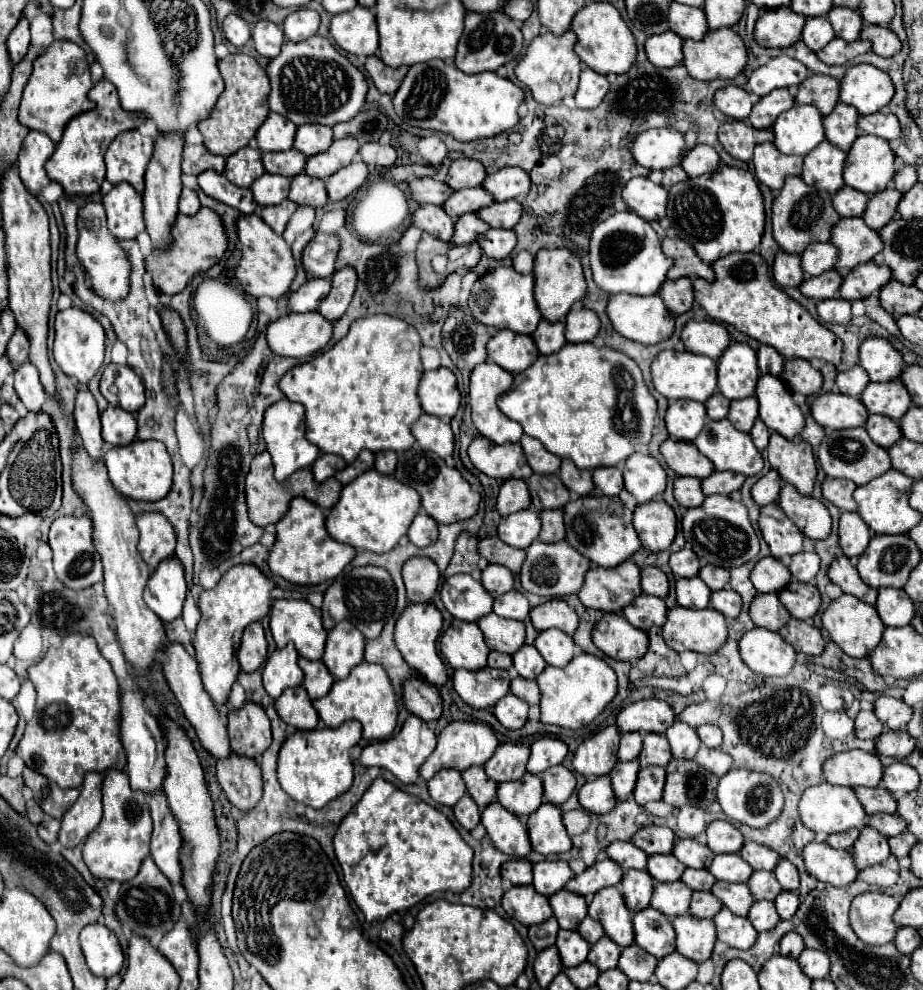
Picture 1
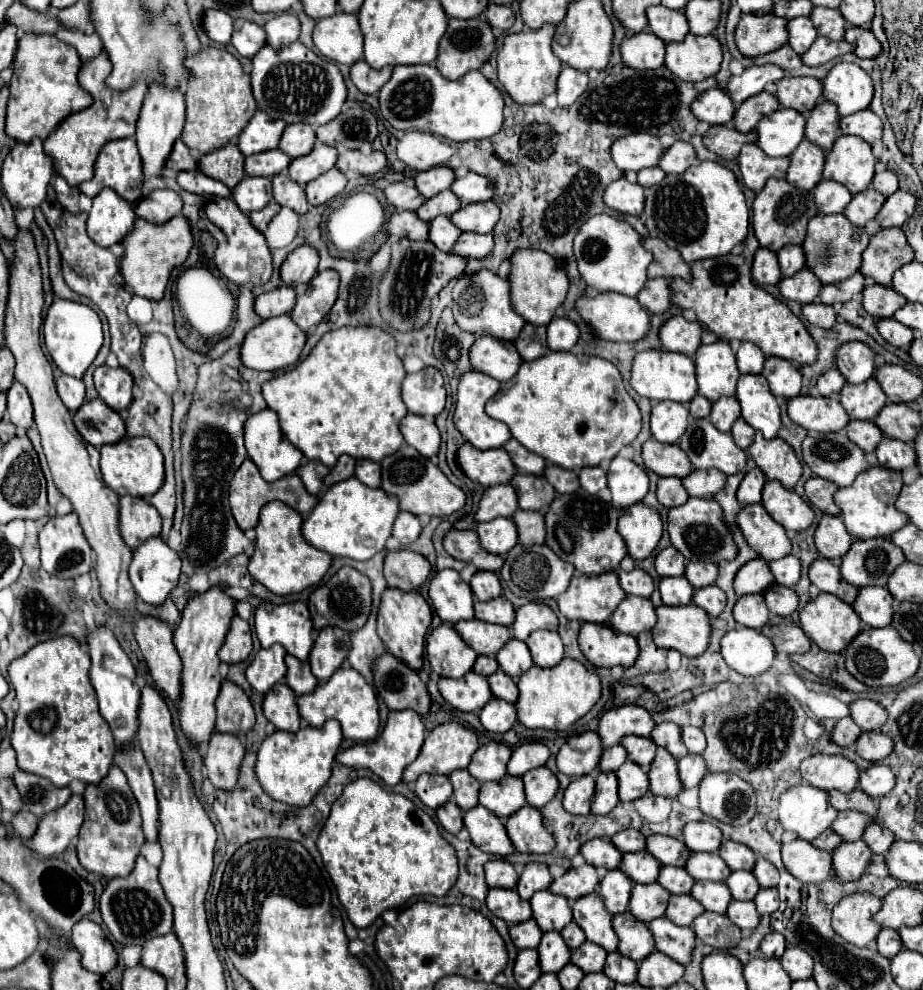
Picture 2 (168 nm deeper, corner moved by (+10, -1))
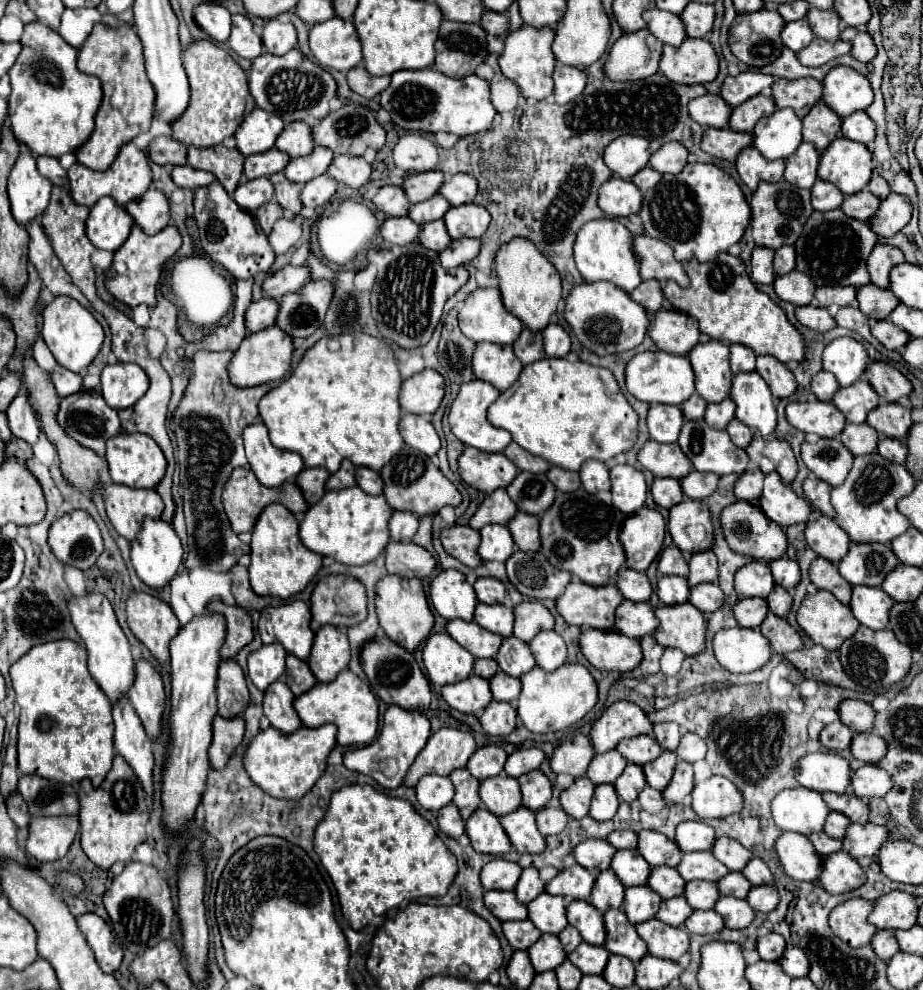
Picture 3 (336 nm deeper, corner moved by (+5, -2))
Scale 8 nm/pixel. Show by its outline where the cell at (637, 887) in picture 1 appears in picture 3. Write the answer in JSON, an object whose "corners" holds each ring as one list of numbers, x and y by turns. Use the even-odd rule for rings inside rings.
{"corners":[[606,869,598,873,594,889,590,893,590,905,594,905,600,913,604,913,612,907,620,907,622,901,624,901,624,885,614,875,614,871]]}

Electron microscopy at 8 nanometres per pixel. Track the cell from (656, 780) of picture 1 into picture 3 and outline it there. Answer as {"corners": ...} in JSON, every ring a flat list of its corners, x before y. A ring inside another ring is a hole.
{"corners":[[628,763,624,773,616,779,614,783,614,789,618,793,618,797,626,803,632,803,638,799,640,791,646,787,646,777,644,777,644,771,642,767,634,765,634,763]]}

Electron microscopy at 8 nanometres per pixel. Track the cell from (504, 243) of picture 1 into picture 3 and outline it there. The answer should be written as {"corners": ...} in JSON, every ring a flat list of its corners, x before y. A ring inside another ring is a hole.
{"corners":[[456,239,452,241,442,253,440,253,440,263,442,267,458,267,468,261,472,261,480,251,480,241,478,239]]}

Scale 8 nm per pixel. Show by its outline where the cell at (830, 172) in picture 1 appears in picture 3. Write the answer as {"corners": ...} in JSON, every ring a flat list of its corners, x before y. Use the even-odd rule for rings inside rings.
{"corners":[[802,143,798,151,794,151,794,155,786,159,784,179,794,187,810,189,816,181,816,169,818,169,818,153,814,145]]}

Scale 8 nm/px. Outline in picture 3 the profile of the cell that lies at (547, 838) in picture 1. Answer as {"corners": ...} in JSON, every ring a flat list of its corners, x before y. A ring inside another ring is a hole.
{"corners":[[518,807,516,811,502,815,500,823,518,853,542,853,546,849,546,841,540,835,534,813,530,809]]}

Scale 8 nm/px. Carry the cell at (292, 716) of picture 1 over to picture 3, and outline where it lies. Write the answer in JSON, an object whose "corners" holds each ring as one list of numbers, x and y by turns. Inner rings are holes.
{"corners":[[276,681,264,691,264,715,268,717,272,727,284,733,292,733,302,725,292,703,294,695,284,681]]}

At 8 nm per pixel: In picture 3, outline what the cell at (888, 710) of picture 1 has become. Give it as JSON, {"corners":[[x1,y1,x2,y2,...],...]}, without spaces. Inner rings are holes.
{"corners":[[844,699,838,705,840,721,846,723,856,733,866,733,872,729,874,723,874,709,870,703,858,701,858,699]]}

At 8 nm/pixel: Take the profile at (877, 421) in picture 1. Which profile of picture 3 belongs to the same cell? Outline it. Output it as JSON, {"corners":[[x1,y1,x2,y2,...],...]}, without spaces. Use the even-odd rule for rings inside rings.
{"corners":[[846,423,842,431,842,443,848,447,852,455,868,455,878,445,878,433,868,423]]}

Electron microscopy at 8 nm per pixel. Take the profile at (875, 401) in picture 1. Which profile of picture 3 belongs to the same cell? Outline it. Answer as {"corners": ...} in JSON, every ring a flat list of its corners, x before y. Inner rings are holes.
{"corners":[[858,379,854,385,838,389,832,397,832,403,838,407,848,423,864,423,868,411,874,409,878,401,878,393,866,379]]}

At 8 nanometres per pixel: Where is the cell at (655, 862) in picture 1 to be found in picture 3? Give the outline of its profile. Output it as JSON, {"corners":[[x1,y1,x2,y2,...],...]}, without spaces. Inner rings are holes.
{"corners":[[632,849,632,851,616,851,610,869,616,873,616,877,622,881,624,887,632,885,646,885,648,875,650,875,650,865,642,859,642,855]]}

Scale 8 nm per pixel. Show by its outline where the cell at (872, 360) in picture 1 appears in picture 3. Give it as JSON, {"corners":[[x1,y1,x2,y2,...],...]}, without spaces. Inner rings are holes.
{"corners":[[850,337,834,339,832,343,826,345,822,353,822,367,838,379,840,387,858,381,864,375,866,365,868,365,866,349,862,347,862,343]]}

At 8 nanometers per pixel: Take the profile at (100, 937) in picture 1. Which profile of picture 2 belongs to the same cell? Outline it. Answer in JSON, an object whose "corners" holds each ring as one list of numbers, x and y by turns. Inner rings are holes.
{"corners":[[83,918,71,934,75,950,81,954,81,966,93,974,107,974,117,964,117,952,99,924]]}

